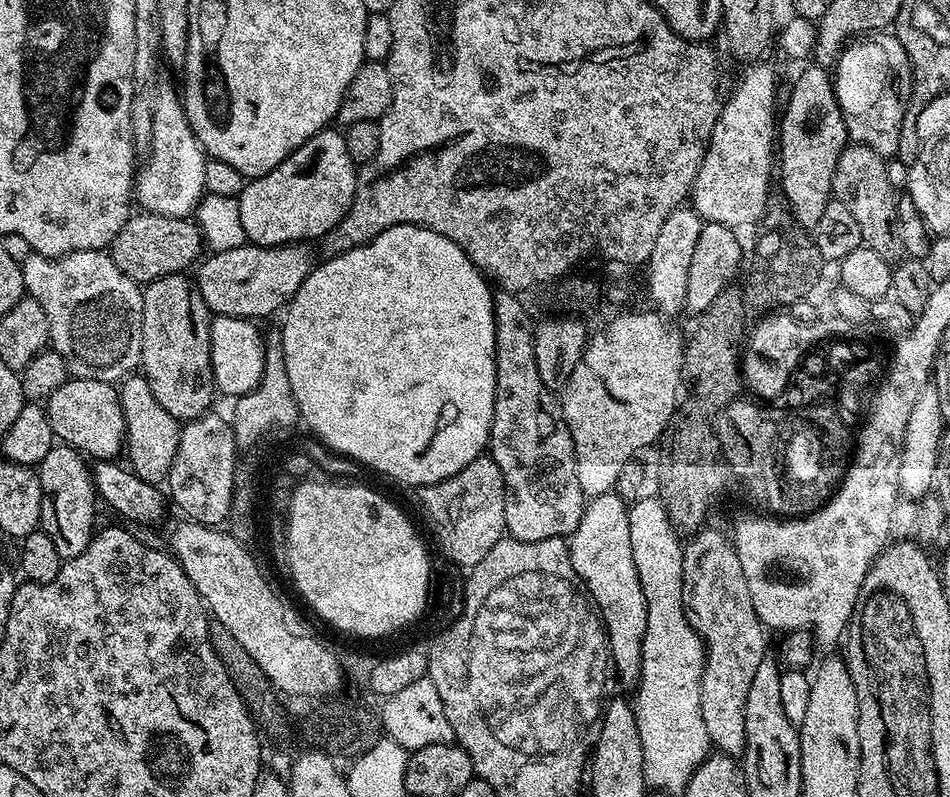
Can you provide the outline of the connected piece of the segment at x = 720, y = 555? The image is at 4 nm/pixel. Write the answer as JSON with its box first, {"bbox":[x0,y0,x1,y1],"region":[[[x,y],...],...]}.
{"bbox":[682,526,766,757],"region":[[[704,526],[691,537],[692,540],[683,545],[684,561],[682,562],[682,582],[684,583],[684,613],[687,614],[692,629],[704,642],[704,673],[700,687],[700,705],[702,706],[702,722],[706,722],[709,741],[716,744],[725,756],[739,757],[744,750],[746,738],[746,690],[750,690],[750,682],[754,678],[756,661],[765,655],[764,635],[766,629],[761,624],[754,610],[754,602],[750,598],[750,590],[746,586],[746,574],[742,574],[742,562],[738,562],[736,549],[732,541],[716,528]]]}

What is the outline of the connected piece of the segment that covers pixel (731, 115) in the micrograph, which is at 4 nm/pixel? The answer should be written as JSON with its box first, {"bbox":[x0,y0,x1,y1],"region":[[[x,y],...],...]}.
{"bbox":[690,62,776,227],"region":[[[758,62],[751,65],[737,86],[734,94],[723,103],[719,118],[715,122],[703,161],[700,163],[690,202],[701,219],[713,224],[725,224],[735,227],[740,221],[750,221],[767,211],[768,188],[770,186],[770,166],[774,164],[774,143],[776,140],[776,78],[773,70]]]}

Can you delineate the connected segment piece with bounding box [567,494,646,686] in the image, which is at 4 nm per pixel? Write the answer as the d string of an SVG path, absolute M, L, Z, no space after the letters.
M616 494L591 497L567 546L572 568L583 587L588 587L587 595L604 625L611 667L622 683L636 686L640 683L642 642L646 634L646 602L630 550L628 510L629 505L623 504Z

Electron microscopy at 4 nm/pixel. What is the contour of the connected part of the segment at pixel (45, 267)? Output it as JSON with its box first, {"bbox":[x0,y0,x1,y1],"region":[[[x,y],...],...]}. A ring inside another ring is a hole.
{"bbox":[23,250,144,382],"region":[[[97,250],[94,252],[71,252],[69,256],[61,256],[53,258],[50,256],[29,255],[29,260],[23,261],[24,270],[24,290],[27,295],[39,302],[42,310],[46,310],[46,322],[50,322],[50,348],[53,352],[62,354],[62,358],[66,362],[69,373],[77,380],[106,380],[109,382],[120,382],[130,377],[140,368],[140,360],[142,359],[142,318],[144,317],[144,294],[141,285],[137,284],[129,276],[124,276],[112,261],[111,255],[107,251]]]}

